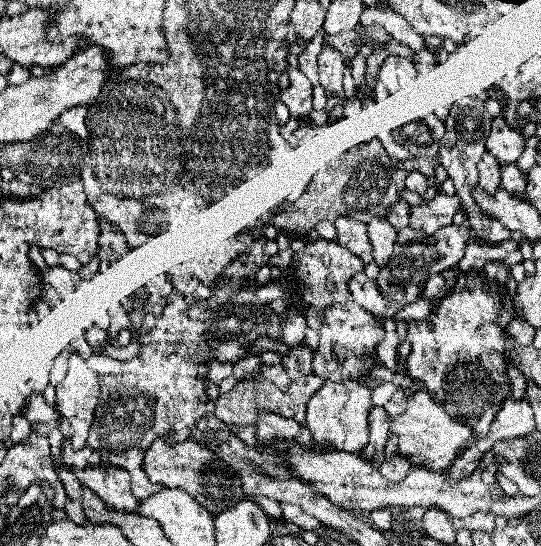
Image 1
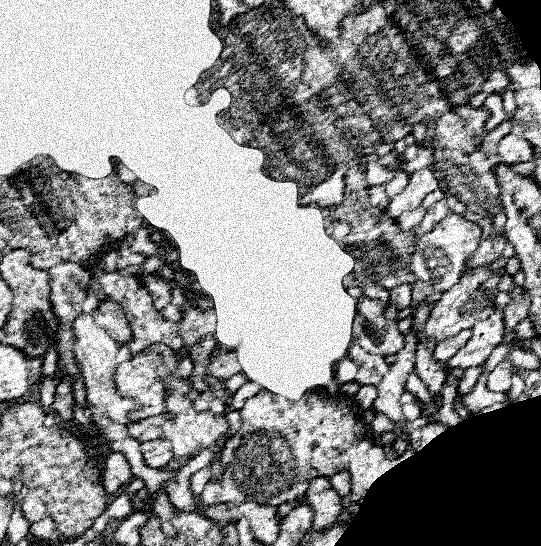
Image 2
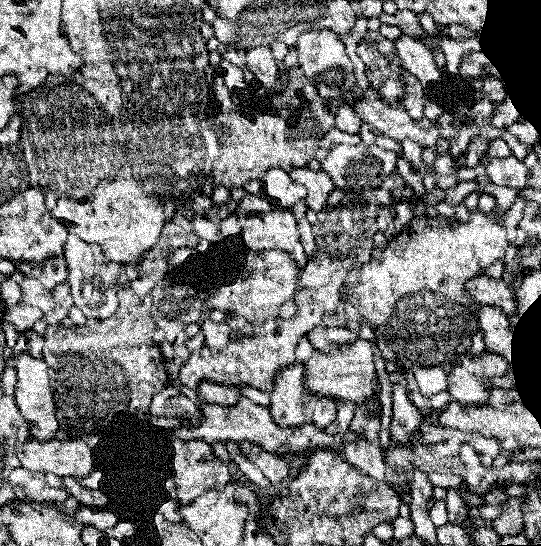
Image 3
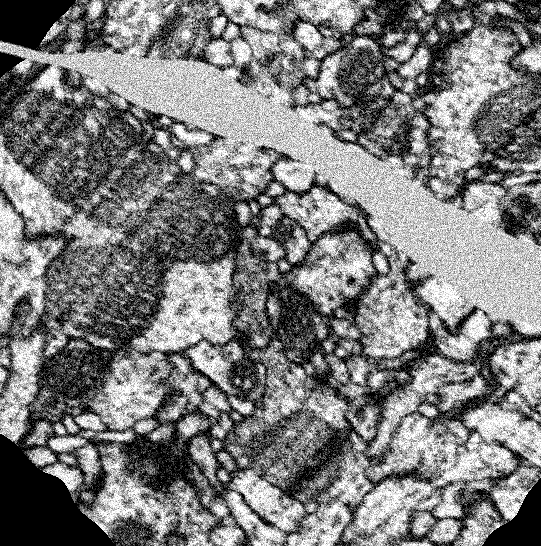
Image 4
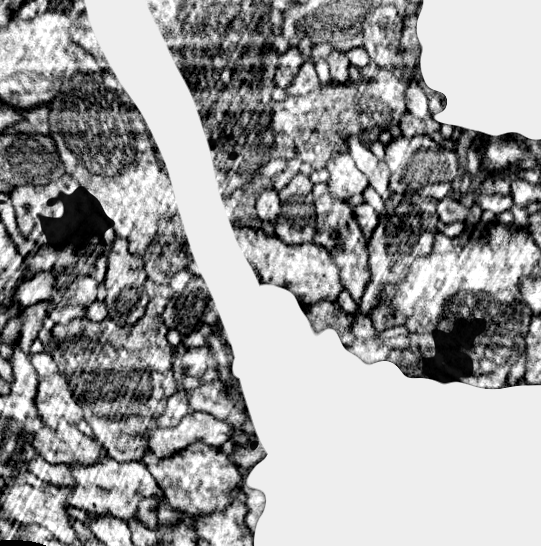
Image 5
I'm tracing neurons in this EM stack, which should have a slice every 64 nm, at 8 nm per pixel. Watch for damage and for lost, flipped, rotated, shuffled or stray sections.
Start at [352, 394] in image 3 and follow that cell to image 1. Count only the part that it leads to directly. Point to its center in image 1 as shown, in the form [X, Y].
[427, 433]

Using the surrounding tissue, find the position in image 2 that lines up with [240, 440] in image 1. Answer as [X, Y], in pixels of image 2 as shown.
[85, 315]

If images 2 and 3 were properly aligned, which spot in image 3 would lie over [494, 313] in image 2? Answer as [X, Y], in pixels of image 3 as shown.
[410, 51]

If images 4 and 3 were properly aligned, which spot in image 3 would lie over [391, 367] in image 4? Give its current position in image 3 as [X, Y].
[220, 388]

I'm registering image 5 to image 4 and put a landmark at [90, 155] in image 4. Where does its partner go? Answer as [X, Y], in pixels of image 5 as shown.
[231, 13]

